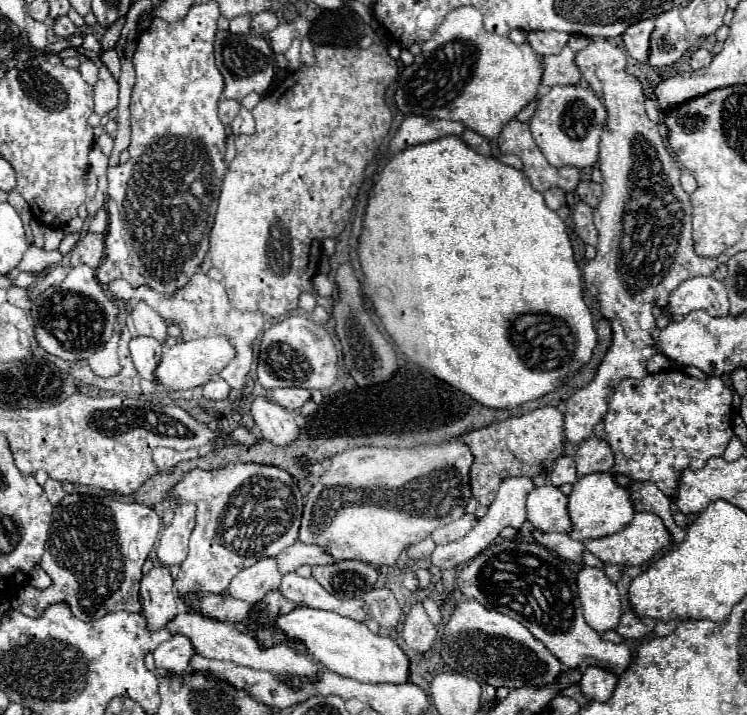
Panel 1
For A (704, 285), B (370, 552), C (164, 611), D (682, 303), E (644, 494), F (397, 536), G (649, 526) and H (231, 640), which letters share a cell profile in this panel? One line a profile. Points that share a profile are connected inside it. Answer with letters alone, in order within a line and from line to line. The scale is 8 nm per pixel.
A D
B F
C
E
G
H

